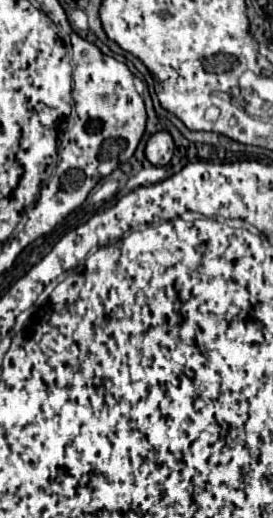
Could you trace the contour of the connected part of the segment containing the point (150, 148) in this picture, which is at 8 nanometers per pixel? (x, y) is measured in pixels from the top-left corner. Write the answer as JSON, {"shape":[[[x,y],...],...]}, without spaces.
{"shape":[[[157,131],[149,137],[145,147],[145,157],[153,165],[167,165],[173,157],[173,139],[167,131]]]}

